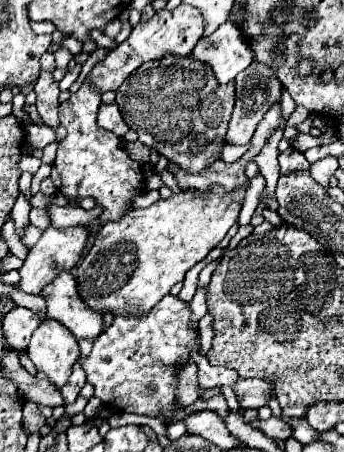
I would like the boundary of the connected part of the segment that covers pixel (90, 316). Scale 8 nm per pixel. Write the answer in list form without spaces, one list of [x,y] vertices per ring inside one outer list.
[[[60,273],[50,285],[42,289],[40,295],[48,305],[46,315],[68,327],[76,339],[94,341],[104,331],[102,315],[82,301],[72,273]]]

